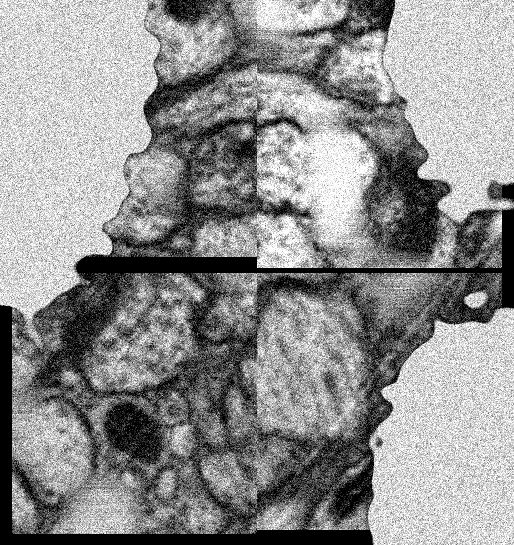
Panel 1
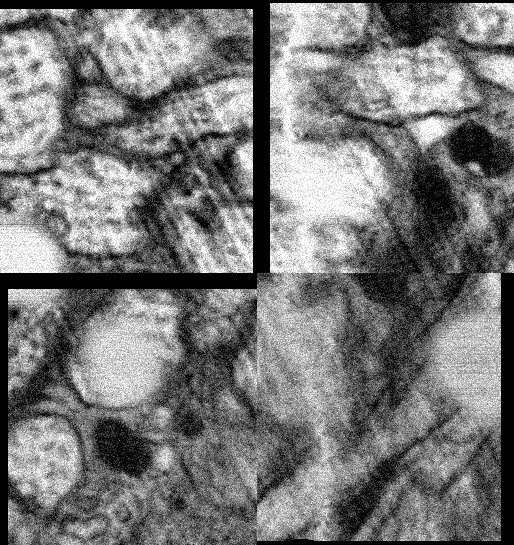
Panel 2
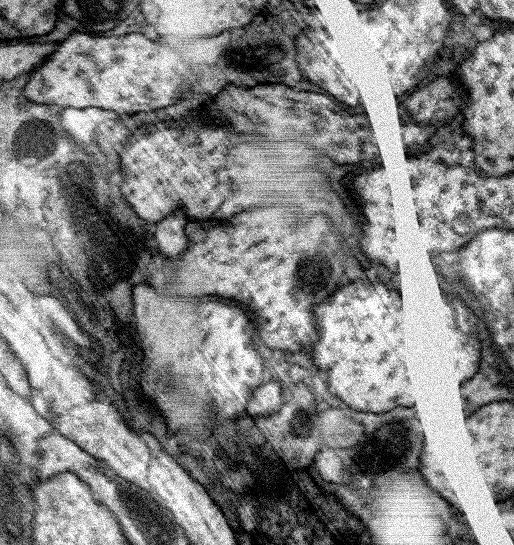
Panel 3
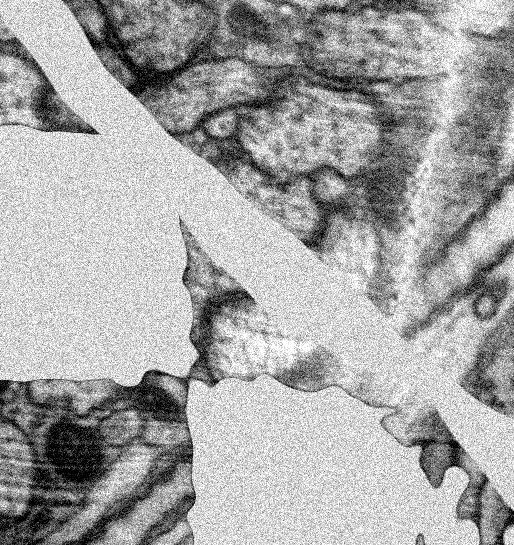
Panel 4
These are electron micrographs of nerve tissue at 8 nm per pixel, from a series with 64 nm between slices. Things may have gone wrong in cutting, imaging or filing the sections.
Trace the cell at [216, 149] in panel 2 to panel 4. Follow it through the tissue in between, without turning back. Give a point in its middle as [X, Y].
[221, 125]

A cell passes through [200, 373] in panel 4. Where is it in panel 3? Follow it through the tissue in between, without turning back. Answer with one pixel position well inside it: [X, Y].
[267, 398]

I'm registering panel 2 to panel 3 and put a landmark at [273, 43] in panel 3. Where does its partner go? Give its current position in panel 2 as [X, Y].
[224, 36]

